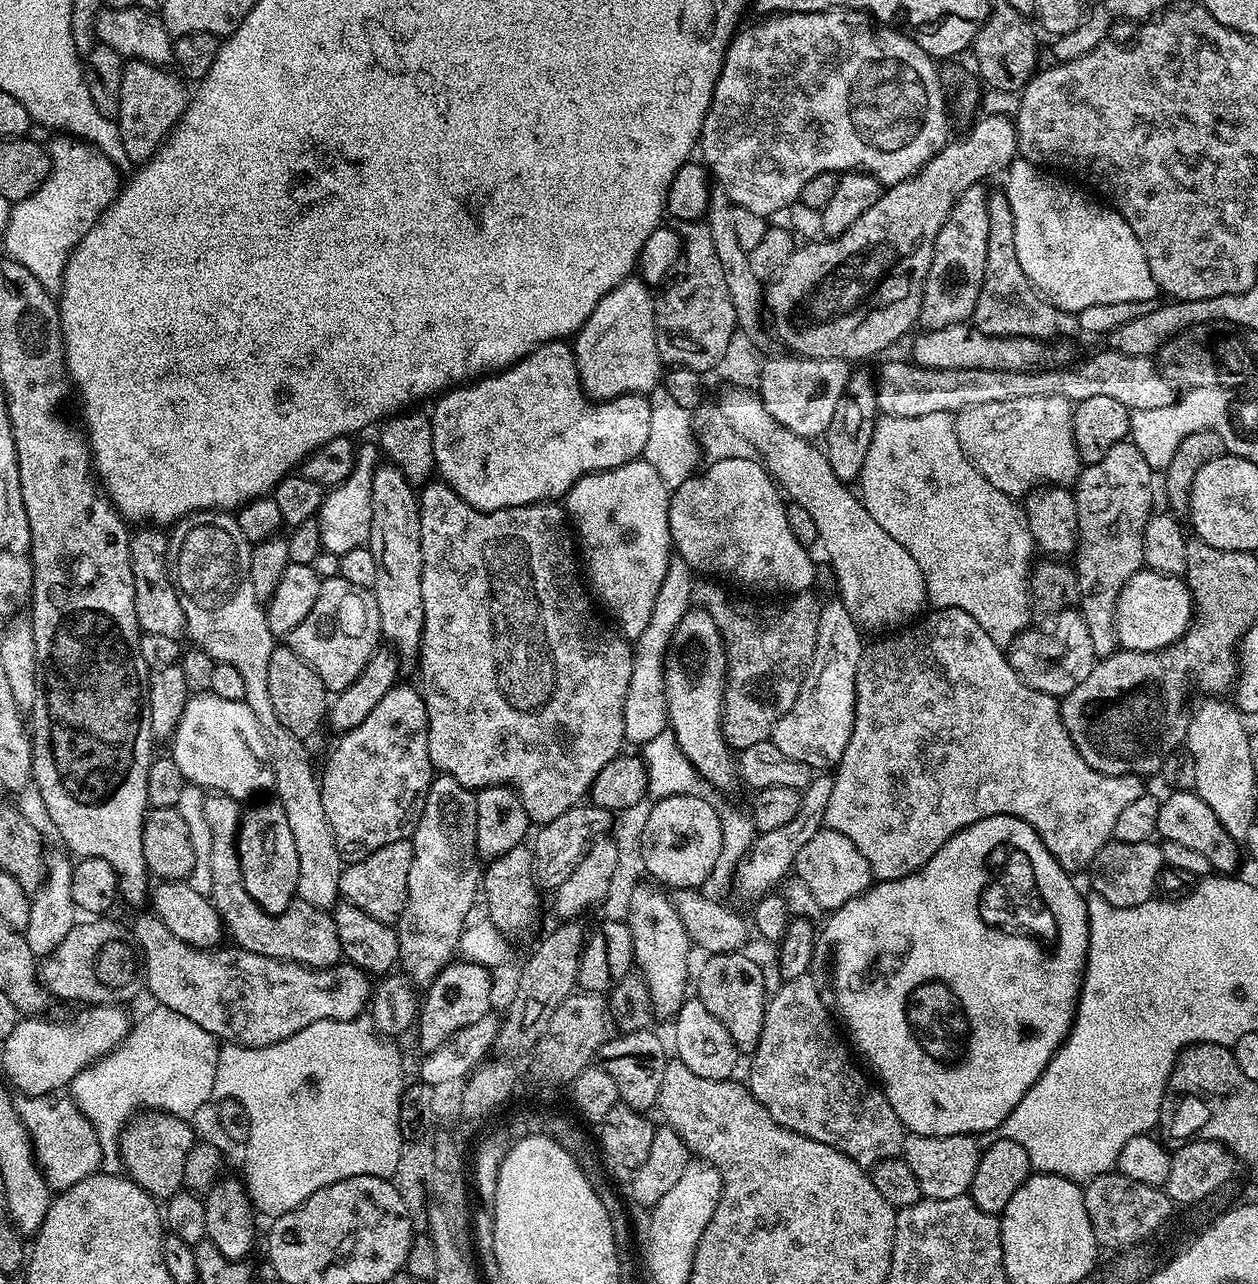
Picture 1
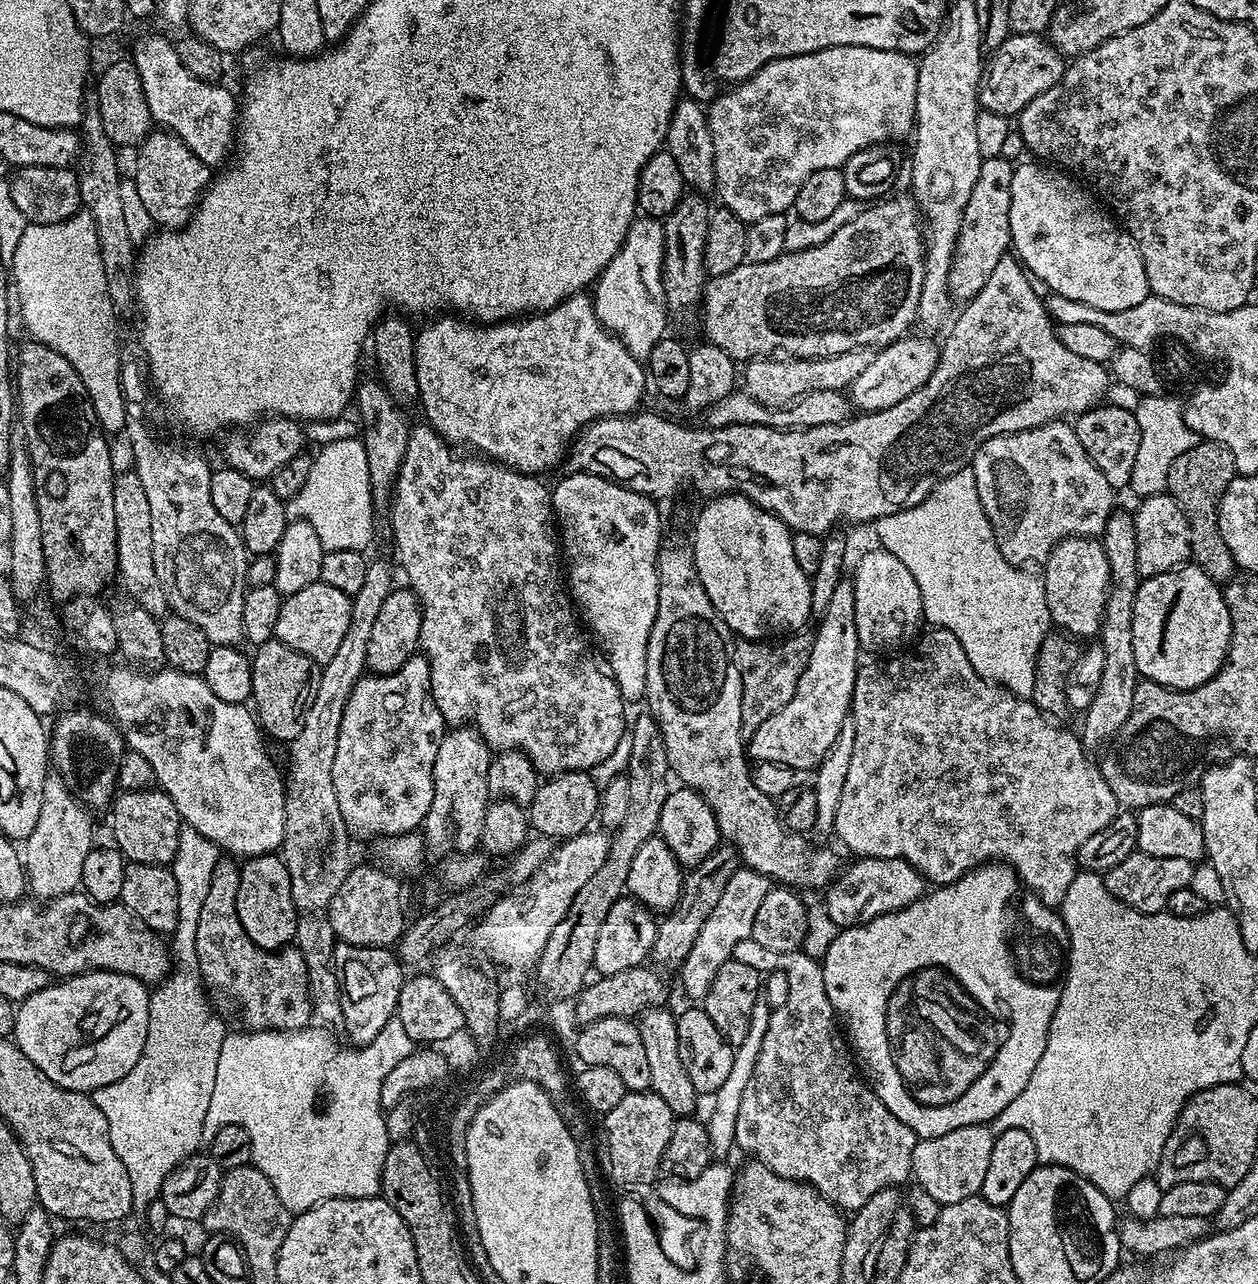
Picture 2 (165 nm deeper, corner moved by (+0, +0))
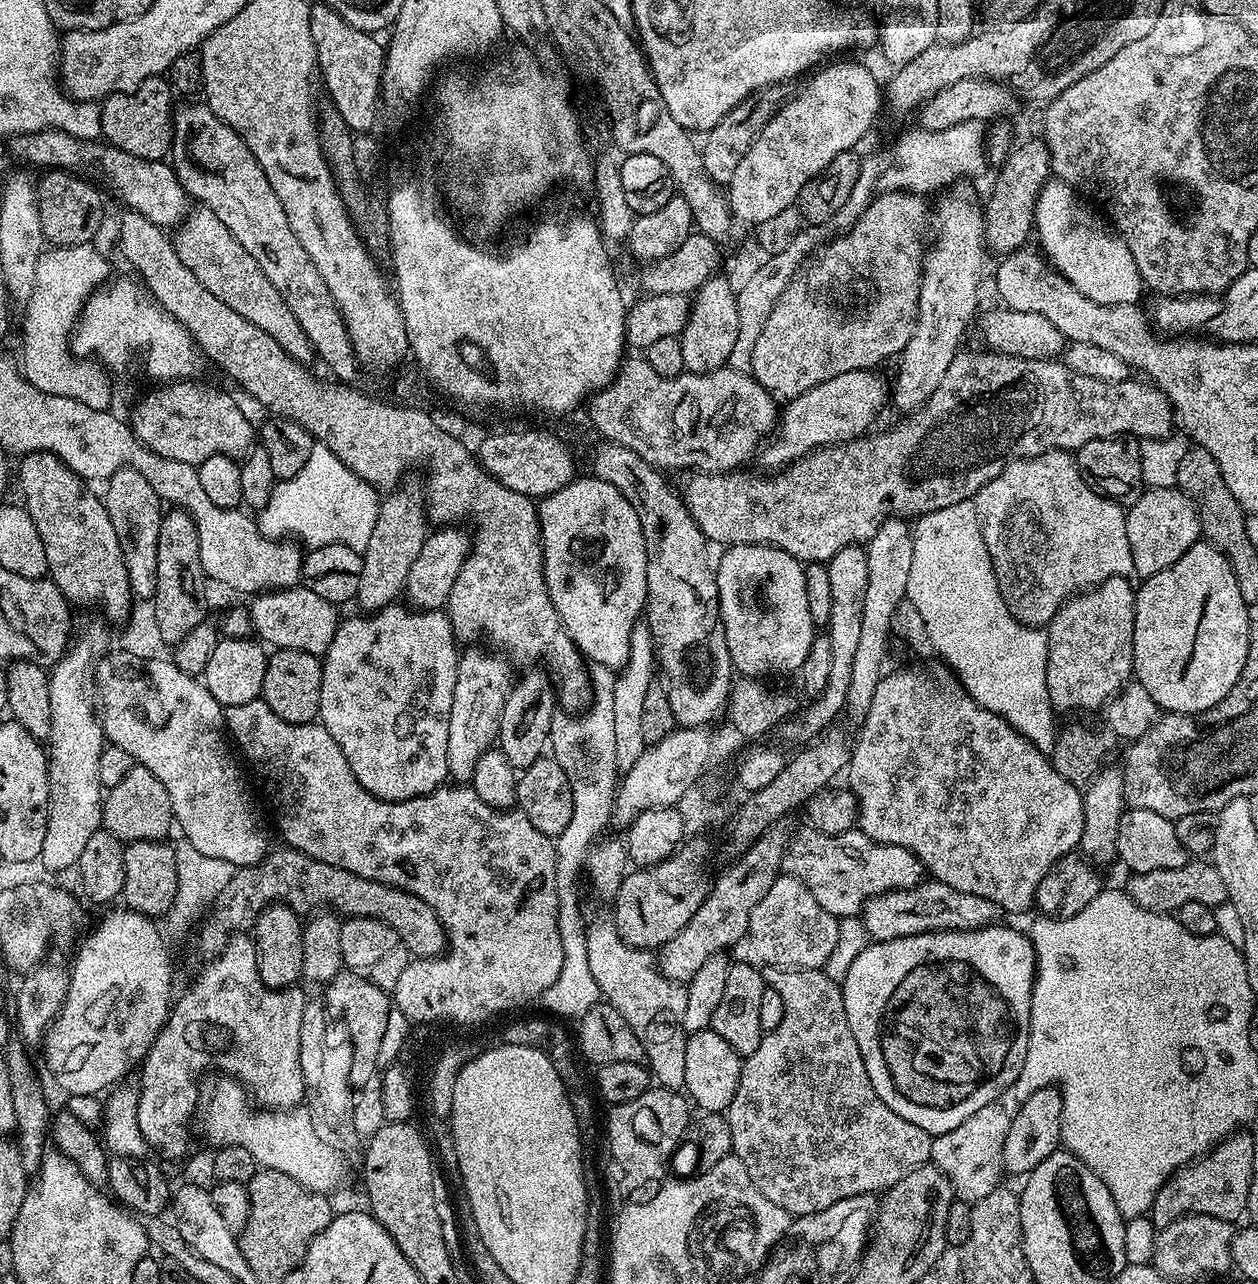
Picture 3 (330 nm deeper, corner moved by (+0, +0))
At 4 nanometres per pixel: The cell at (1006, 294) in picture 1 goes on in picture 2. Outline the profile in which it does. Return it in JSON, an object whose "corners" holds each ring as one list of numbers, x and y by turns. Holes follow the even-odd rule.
{"corners":[[1006,254,994,266,994,271,990,273,990,278,986,278,986,286,974,294,972,300,963,305,964,308,956,316,956,321,952,324,952,329,948,332,944,344,939,345,940,357,934,366,934,374,926,378,926,382,914,394,902,398,894,406,890,406,881,412,866,412,853,415,851,418,843,420,840,424,831,424,830,426,814,426,813,428,797,428,795,430,785,430,783,428,767,428,766,426,726,426,725,428,687,428,684,424,675,424,672,420,667,420,664,416,658,416,654,412,637,411,635,414,627,416,601,416,593,424,587,424,580,432,579,436,572,441,572,446,568,450,566,457,566,468,569,473,589,472,595,476,601,476,607,480,613,480,615,484,620,484,623,488,634,490,643,496,650,496,657,502,668,500,671,496,676,496,680,492,680,487,689,480,698,491,704,495,704,498,713,498,721,494,739,494,752,500,767,512,773,512,782,523,787,524,793,532,805,532,823,537,833,531,843,520,849,520,852,524,868,524,886,518,890,514,898,514,898,510,906,510,918,506,938,486,940,481,946,479,950,474,954,474,960,468,965,467,975,456,977,450,985,444,990,438,995,436,1005,436,1011,432,1021,432,1031,428,1041,428,1043,424,1049,424,1051,420,1067,421,1069,418,1081,416,1084,412,1089,412,1091,408,1097,407,1105,399,1104,391,1110,384,1110,372,1107,367,1098,362,1090,362,1090,358,1078,358,1078,354,1073,354,1071,350,1066,350,1056,333,1056,324,1051,316,1048,315,1048,305,1036,293,1037,285,1033,277,1029,275,1023,264,1015,255]]}

